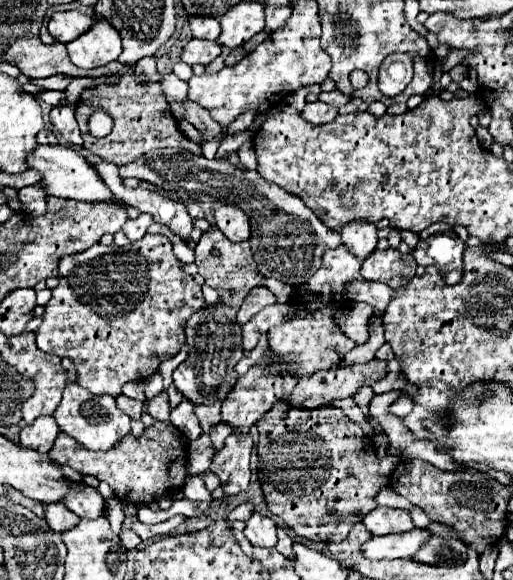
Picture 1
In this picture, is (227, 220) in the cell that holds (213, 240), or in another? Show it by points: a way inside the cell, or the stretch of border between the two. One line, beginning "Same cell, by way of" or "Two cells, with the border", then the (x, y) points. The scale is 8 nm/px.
Two cells, with the border (216, 226), (230, 241), (232, 241), (232, 243), (238, 244), (250, 239)

